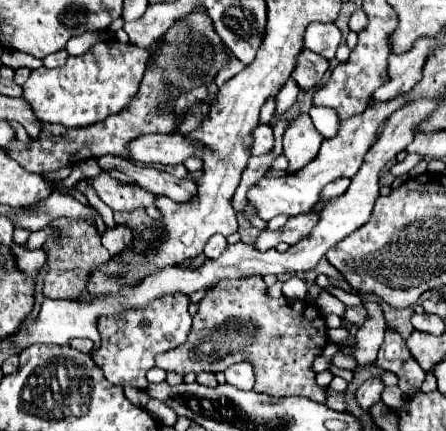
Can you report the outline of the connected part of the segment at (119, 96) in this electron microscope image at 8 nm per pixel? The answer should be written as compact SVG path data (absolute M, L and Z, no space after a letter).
M117 39L99 41L83 55L69 57L63 67L35 69L23 85L23 99L29 99L33 113L43 123L59 123L73 129L89 127L131 105L133 97L139 93L147 59L147 49L139 49L131 43L125 45Z

